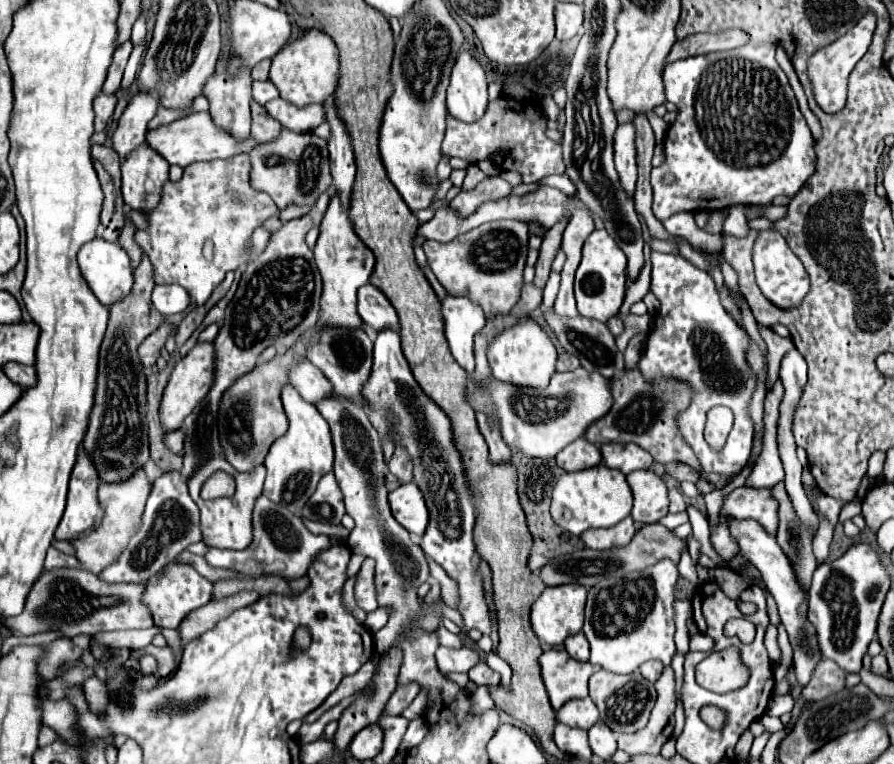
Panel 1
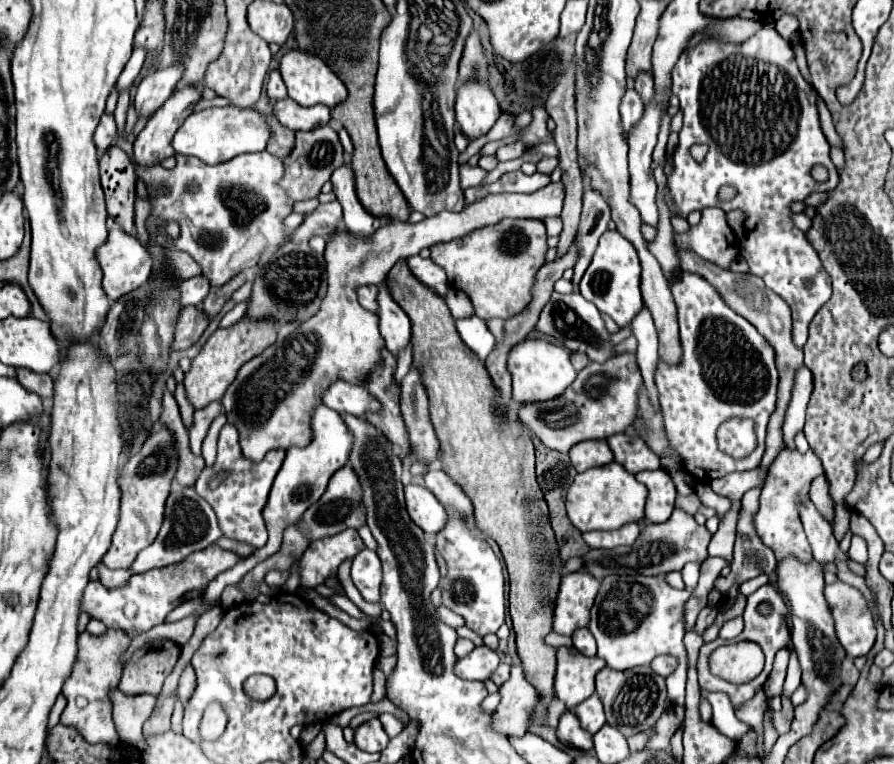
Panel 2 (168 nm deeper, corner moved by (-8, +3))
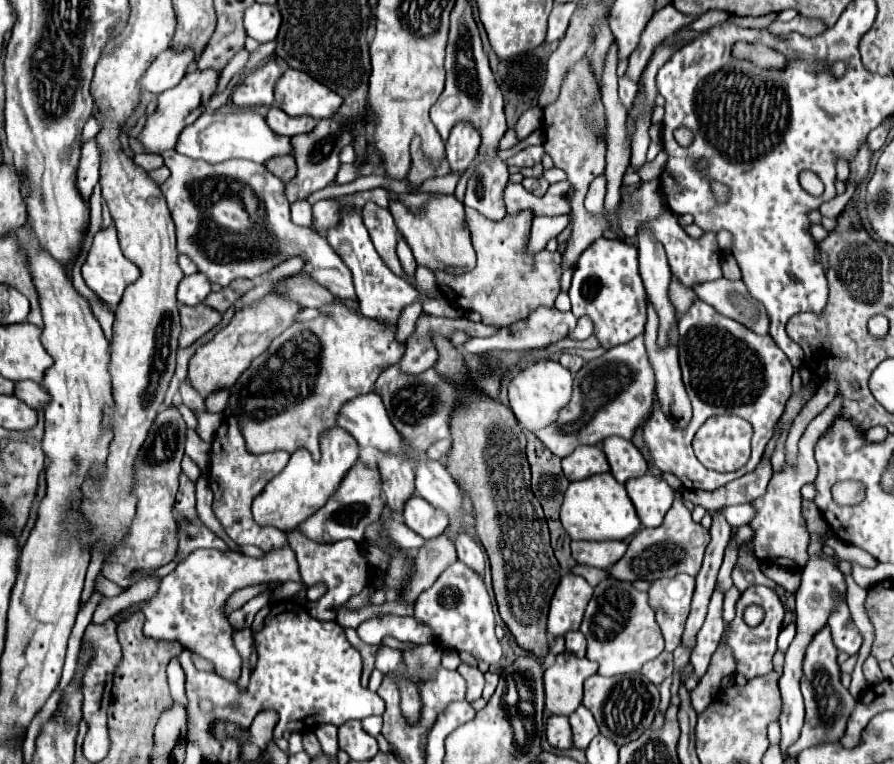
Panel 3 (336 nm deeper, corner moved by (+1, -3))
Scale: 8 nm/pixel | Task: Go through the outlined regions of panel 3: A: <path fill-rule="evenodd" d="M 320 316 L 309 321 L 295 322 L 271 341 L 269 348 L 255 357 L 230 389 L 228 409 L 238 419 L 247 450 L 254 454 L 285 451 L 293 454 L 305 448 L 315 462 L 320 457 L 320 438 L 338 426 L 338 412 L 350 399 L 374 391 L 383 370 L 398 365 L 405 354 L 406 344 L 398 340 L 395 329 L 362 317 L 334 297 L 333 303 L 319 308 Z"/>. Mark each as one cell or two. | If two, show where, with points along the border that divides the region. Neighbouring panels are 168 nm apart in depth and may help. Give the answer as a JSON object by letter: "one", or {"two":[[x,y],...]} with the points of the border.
{"A":"one"}

